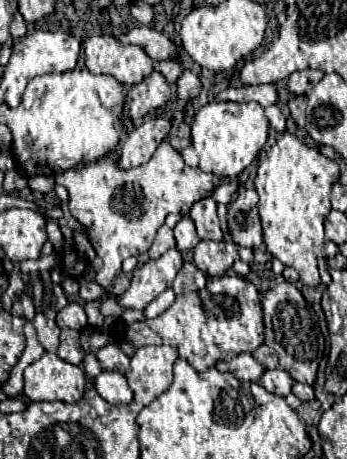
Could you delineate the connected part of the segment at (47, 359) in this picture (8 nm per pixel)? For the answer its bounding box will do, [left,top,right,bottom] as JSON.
[25,353,85,403]

